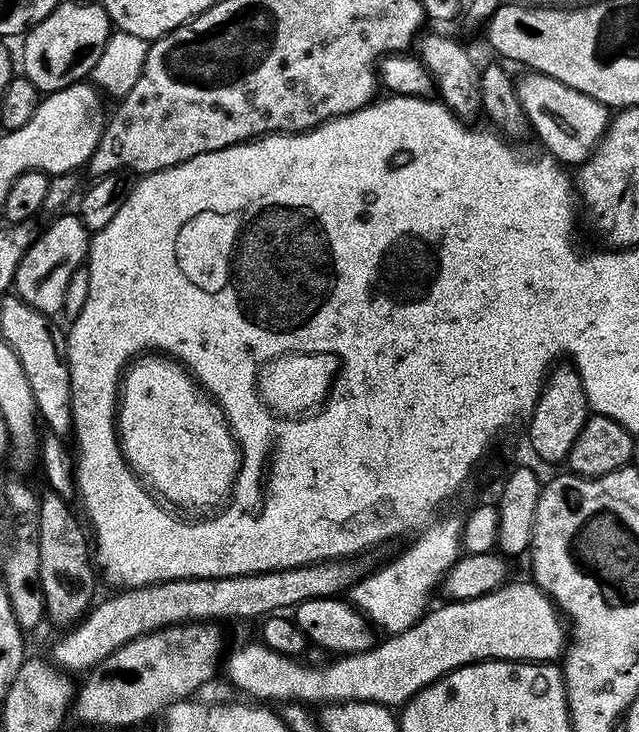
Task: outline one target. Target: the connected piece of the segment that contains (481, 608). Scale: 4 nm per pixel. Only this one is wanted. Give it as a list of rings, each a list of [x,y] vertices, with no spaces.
[[[512,580],[480,598],[444,604],[427,611],[406,631],[393,633],[366,651],[321,665],[309,665],[253,642],[238,649],[229,660],[227,657],[228,680],[256,702],[296,700],[314,705],[358,700],[398,708],[426,685],[463,665],[482,660],[552,662],[565,651],[565,621],[550,597],[534,582]]]

